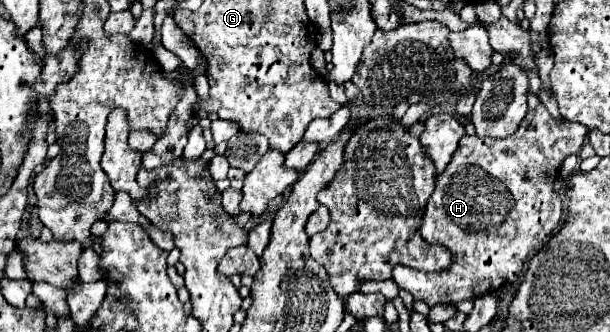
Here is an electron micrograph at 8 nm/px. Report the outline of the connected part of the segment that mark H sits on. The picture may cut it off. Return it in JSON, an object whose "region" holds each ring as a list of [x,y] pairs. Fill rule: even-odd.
{"region":[[[543,104],[529,108],[527,116],[519,124],[517,132],[509,138],[479,138],[463,136],[459,150],[453,160],[437,178],[435,192],[427,202],[427,210],[421,224],[421,236],[429,242],[443,244],[451,252],[451,266],[441,272],[419,272],[407,266],[397,266],[393,270],[393,280],[399,288],[407,290],[415,300],[423,300],[427,306],[435,304],[457,304],[461,300],[475,300],[483,294],[497,292],[509,282],[517,282],[525,260],[541,246],[559,226],[561,220],[561,198],[553,190],[557,170],[563,160],[577,154],[585,142],[587,128],[577,122],[555,120]]]}

